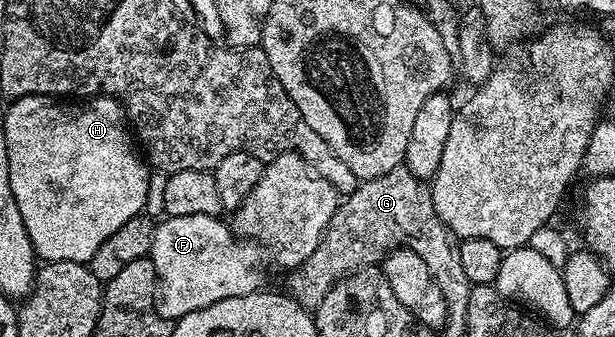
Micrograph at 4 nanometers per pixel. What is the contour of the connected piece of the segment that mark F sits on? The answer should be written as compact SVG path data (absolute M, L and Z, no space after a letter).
M193 214L167 216L156 223L149 259L155 267L159 313L167 320L180 320L185 314L193 314L193 310L205 310L205 306L213 306L213 302L221 302L225 298L241 298L241 294L253 294L264 287L264 249L254 240L237 238L230 223L223 221L222 224L221 221L219 216Z

